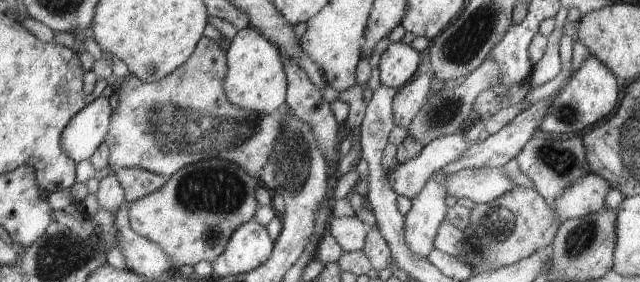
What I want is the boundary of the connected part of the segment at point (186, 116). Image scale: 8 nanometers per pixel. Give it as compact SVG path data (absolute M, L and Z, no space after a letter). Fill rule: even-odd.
M202 38L188 61L158 81L145 82L132 74L124 78L117 91L118 107L112 110L105 137L110 148L109 166L112 169L138 168L169 178L182 167L198 163L202 159L221 159L236 164L254 177L259 177L260 170L269 161L279 131L283 131L283 115L290 109L284 104L272 114L262 116L242 109L230 101L224 86L228 71L228 50L222 47L225 41Z

